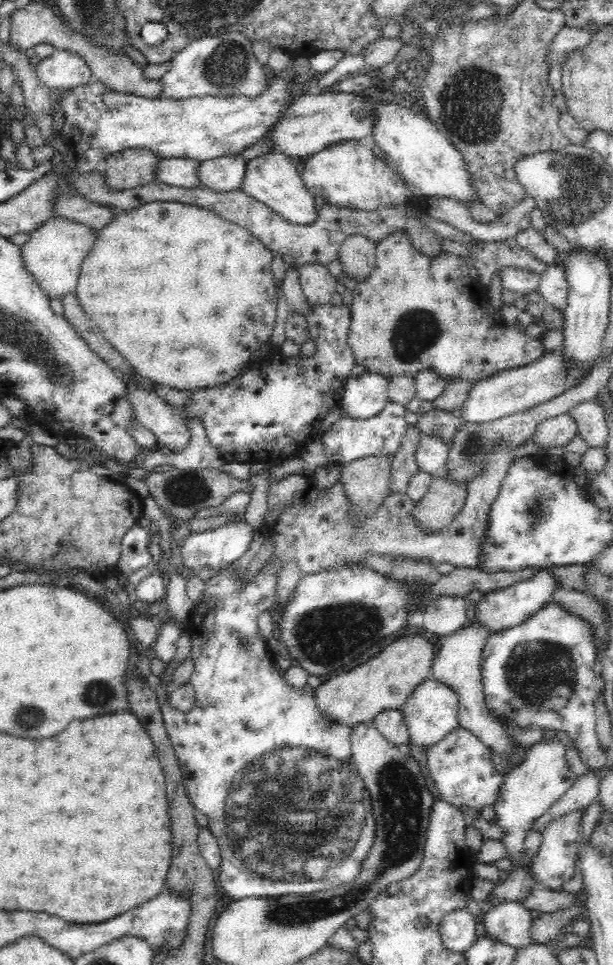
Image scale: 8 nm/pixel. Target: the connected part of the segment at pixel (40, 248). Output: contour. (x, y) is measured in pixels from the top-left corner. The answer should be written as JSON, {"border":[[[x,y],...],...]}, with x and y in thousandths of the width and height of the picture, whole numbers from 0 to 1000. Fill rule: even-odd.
{"border":[[[83,226],[49,241],[46,250],[33,256],[36,276],[82,311],[104,309],[122,303],[134,272],[153,255],[158,241],[111,227]]]}

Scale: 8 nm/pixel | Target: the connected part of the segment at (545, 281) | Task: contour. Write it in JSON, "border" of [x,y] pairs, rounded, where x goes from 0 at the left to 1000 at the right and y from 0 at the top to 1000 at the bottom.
{"border":[[[894,275],[879,285],[876,303],[883,310],[896,313],[910,324],[920,324],[927,318],[927,293],[917,277]]]}

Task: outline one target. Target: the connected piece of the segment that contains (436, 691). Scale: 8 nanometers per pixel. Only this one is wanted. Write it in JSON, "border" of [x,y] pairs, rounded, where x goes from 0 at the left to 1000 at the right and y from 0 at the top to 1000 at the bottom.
{"border":[[[701,702],[700,705],[685,709],[677,717],[662,725],[653,734],[659,749],[666,753],[666,767],[662,773],[688,775],[697,778],[728,762],[734,762],[742,755],[749,755],[749,726],[741,715],[728,712],[723,708]]]}

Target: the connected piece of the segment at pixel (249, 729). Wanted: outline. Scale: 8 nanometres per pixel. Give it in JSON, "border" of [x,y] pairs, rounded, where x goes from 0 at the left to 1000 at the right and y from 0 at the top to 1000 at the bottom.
{"border":[[[440,578],[426,589],[426,591],[414,597],[414,601],[408,603],[408,605],[401,605],[401,607],[393,607],[390,603],[390,597],[395,595],[395,591],[390,595],[382,596],[382,594],[375,594],[372,592],[364,592],[362,594],[354,594],[346,601],[339,601],[336,603],[336,611],[334,619],[313,630],[313,636],[310,636],[310,650],[303,653],[307,657],[313,660],[313,676],[310,681],[318,685],[318,696],[312,702],[308,709],[318,716],[320,730],[318,735],[307,739],[290,739],[285,735],[279,734],[274,730],[264,730],[264,736],[269,744],[269,751],[274,762],[277,762],[277,768],[281,768],[281,772],[284,772],[284,776],[287,776],[287,783],[290,784],[290,790],[294,791],[294,796],[299,802],[299,808],[302,813],[302,819],[305,820],[305,824],[310,826],[310,830],[316,834],[316,837],[321,841],[330,841],[336,844],[339,848],[339,858],[344,860],[344,863],[352,867],[354,874],[359,876],[359,881],[362,884],[362,897],[359,897],[356,904],[359,908],[361,917],[365,919],[365,924],[378,931],[380,934],[395,933],[401,931],[427,931],[427,930],[455,930],[460,927],[502,927],[512,926],[515,924],[529,924],[542,922],[542,920],[555,920],[555,918],[564,918],[564,916],[571,916],[571,914],[577,914],[581,910],[584,910],[584,906],[591,904],[591,893],[597,891],[597,887],[602,886],[602,883],[607,881],[607,877],[610,877],[610,870],[613,870],[613,847],[610,847],[608,835],[605,829],[605,823],[600,820],[591,821],[594,823],[594,835],[597,835],[597,844],[595,844],[595,853],[589,858],[589,863],[586,869],[582,870],[581,877],[577,877],[577,881],[564,887],[551,897],[545,897],[542,899],[535,899],[529,906],[522,909],[522,912],[499,912],[499,914],[447,914],[444,912],[432,911],[431,909],[418,906],[414,903],[408,903],[408,899],[401,897],[401,894],[385,886],[382,880],[378,879],[378,874],[372,868],[370,858],[369,858],[369,826],[372,825],[372,819],[378,816],[378,810],[382,810],[382,804],[388,802],[388,800],[398,800],[401,798],[401,794],[408,792],[408,790],[414,790],[418,785],[424,785],[427,781],[434,781],[434,779],[440,779],[440,777],[450,777],[450,775],[460,775],[460,773],[473,773],[473,775],[480,775],[480,773],[496,773],[496,775],[512,775],[512,777],[519,777],[519,779],[529,779],[529,781],[538,781],[538,783],[545,783],[545,785],[551,785],[555,790],[568,790],[568,792],[574,792],[571,788],[576,787],[574,778],[573,778],[573,754],[564,750],[551,750],[545,746],[537,746],[519,733],[519,728],[515,728],[515,718],[511,714],[506,714],[502,711],[498,713],[483,713],[473,712],[467,706],[463,706],[462,697],[457,694],[452,694],[447,691],[445,686],[445,678],[440,676],[436,670],[436,666],[423,659],[421,652],[418,648],[418,644],[421,638],[427,636],[431,633],[444,633],[444,628],[447,628],[447,622],[450,622],[449,616],[449,607],[452,604],[452,591],[460,587],[455,582],[449,582],[445,578]]]}

